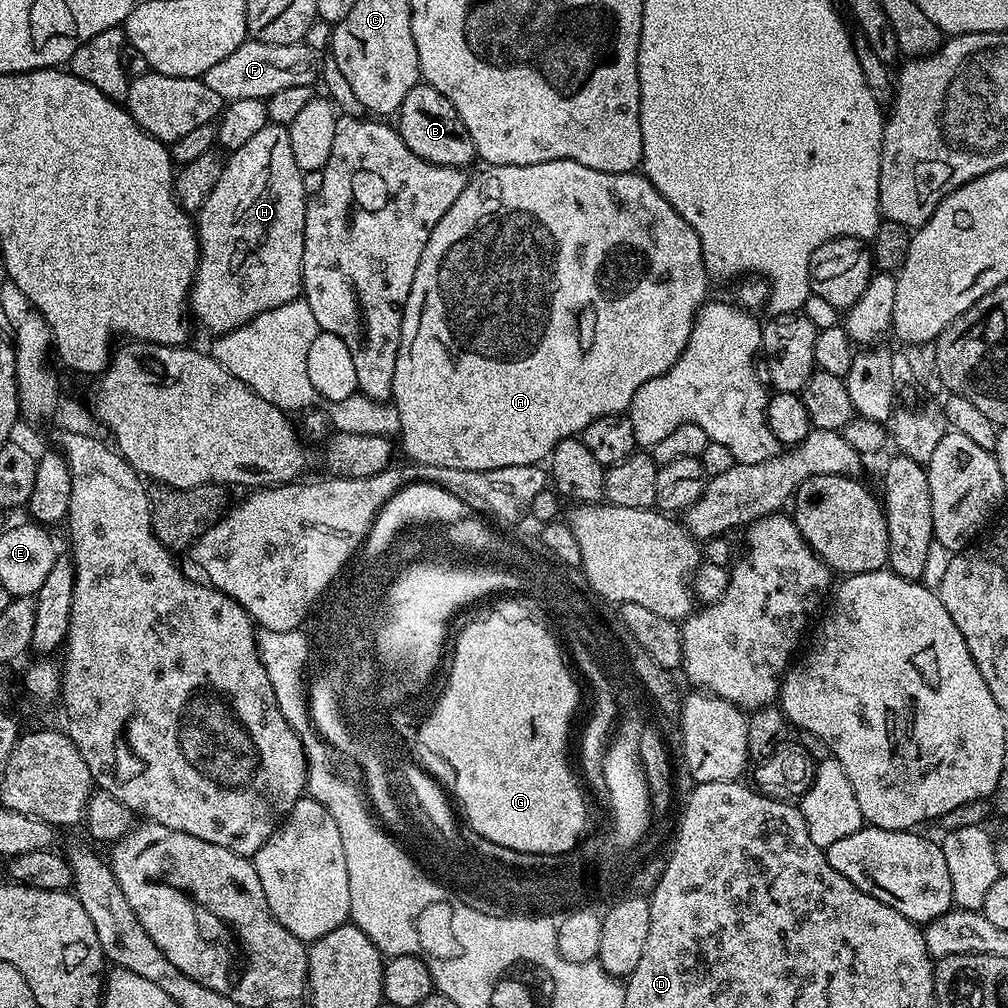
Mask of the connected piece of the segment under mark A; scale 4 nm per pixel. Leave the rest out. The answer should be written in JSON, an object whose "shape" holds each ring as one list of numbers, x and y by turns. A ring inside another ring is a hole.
{"shape":[[551,160,542,162,534,166,506,166,505,164,494,164,483,169,475,177,469,179,462,194,454,198,454,206,442,214,442,222,434,226,430,238,426,242,426,250,422,250,422,258,418,262,418,270,414,270,414,286,410,286,410,294,406,298,404,307,404,317,402,318,402,334,400,335,400,345,398,346,398,362,394,366,394,378,392,379,391,403,395,404,400,415,400,430,398,448,405,452,407,459,413,464,425,464,427,468,434,466,446,466,450,470,474,470,475,472,485,472,486,470,502,470,502,466,526,466,527,464,540,464,551,457,553,450,558,446,558,442,571,440,579,437,590,422,594,422,603,416,619,416,627,413,632,405,634,394,650,378,658,378,678,362,682,350,686,350,686,342,692,333,692,327,696,324,696,314,700,307,709,299,708,283,710,277,704,259,702,258,702,246,698,234,694,234,694,226,658,194,658,190,649,181,648,177,635,172,599,172,590,170,590,166,582,166,582,162,570,162,569,160]]}

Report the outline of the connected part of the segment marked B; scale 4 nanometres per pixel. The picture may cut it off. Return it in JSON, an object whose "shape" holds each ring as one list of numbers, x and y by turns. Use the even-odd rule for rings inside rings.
{"shape":[[423,82,416,84,414,90,406,94,406,102,402,102,398,119,402,142,406,142,406,146,410,146,414,154,418,154,418,158,431,164,463,169,469,167,471,160,477,159,476,147,462,118,458,118,458,110,454,110,448,99,434,90,434,86]]}

